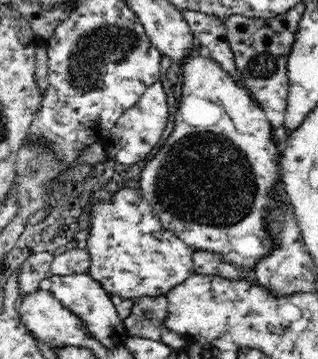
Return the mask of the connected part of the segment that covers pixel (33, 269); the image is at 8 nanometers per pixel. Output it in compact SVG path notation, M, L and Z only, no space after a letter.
M33 253L20 262L17 274L19 296L40 290L40 283L51 276L50 268L54 259L51 253Z

